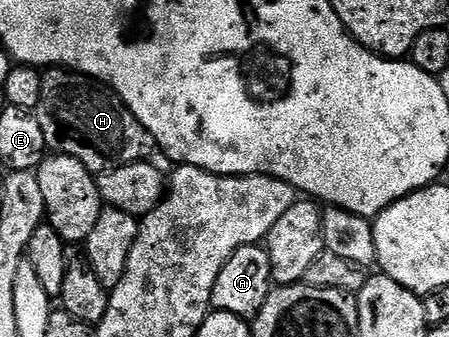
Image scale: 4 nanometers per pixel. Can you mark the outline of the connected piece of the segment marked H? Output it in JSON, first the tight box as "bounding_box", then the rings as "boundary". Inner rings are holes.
{"bounding_box":[36,69,155,164],"boundary":[[[49,69],[42,74],[43,93],[36,116],[47,137],[73,134],[81,143],[94,147],[101,155],[117,159],[118,164],[139,163],[155,151],[151,133],[131,113],[131,109],[108,86],[73,69]]]}

